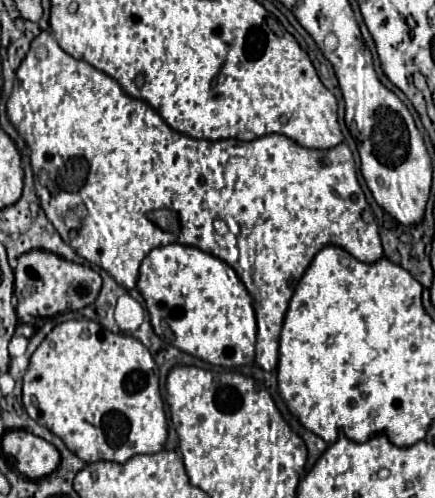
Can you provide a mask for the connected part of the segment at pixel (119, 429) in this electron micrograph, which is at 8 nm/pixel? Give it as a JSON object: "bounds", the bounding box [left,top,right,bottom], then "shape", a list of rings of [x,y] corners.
{"bounds":[23,319,167,463],"shape":[[[71,319],[55,325],[31,355],[23,377],[23,405],[33,421],[61,437],[67,449],[85,463],[125,463],[133,455],[161,451],[167,441],[167,417],[159,395],[157,373],[157,363],[139,339],[125,333],[111,333],[91,319]]]}

